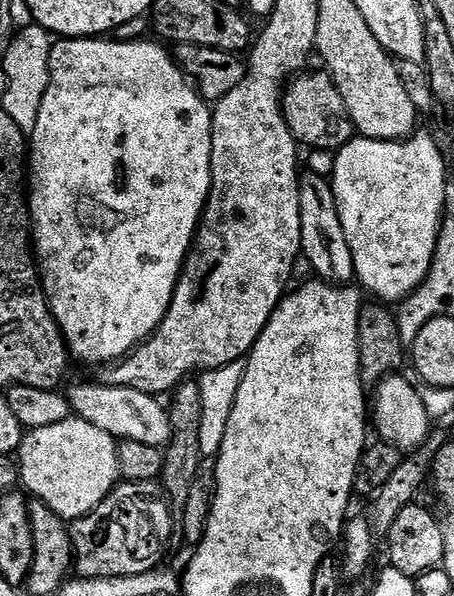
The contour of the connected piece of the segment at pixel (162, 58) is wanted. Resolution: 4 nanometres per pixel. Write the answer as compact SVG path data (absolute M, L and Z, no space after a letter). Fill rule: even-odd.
M63 38L51 49L49 62L49 84L45 96L41 98L41 114L37 114L37 126L29 133L29 207L31 209L31 226L33 229L33 251L37 257L39 271L43 282L43 292L47 296L47 305L55 315L59 329L63 331L63 341L67 343L68 353L79 360L84 360L90 366L113 364L122 360L127 353L138 348L143 341L148 340L161 326L169 306L173 302L175 287L179 281L179 274L183 270L183 261L187 259L196 231L203 219L203 208L207 205L207 195L211 189L211 113L208 101L204 100L195 90L194 84L187 79L182 68L179 67L174 55L166 52L162 43L151 38L142 38L133 41L119 41L114 38Z

